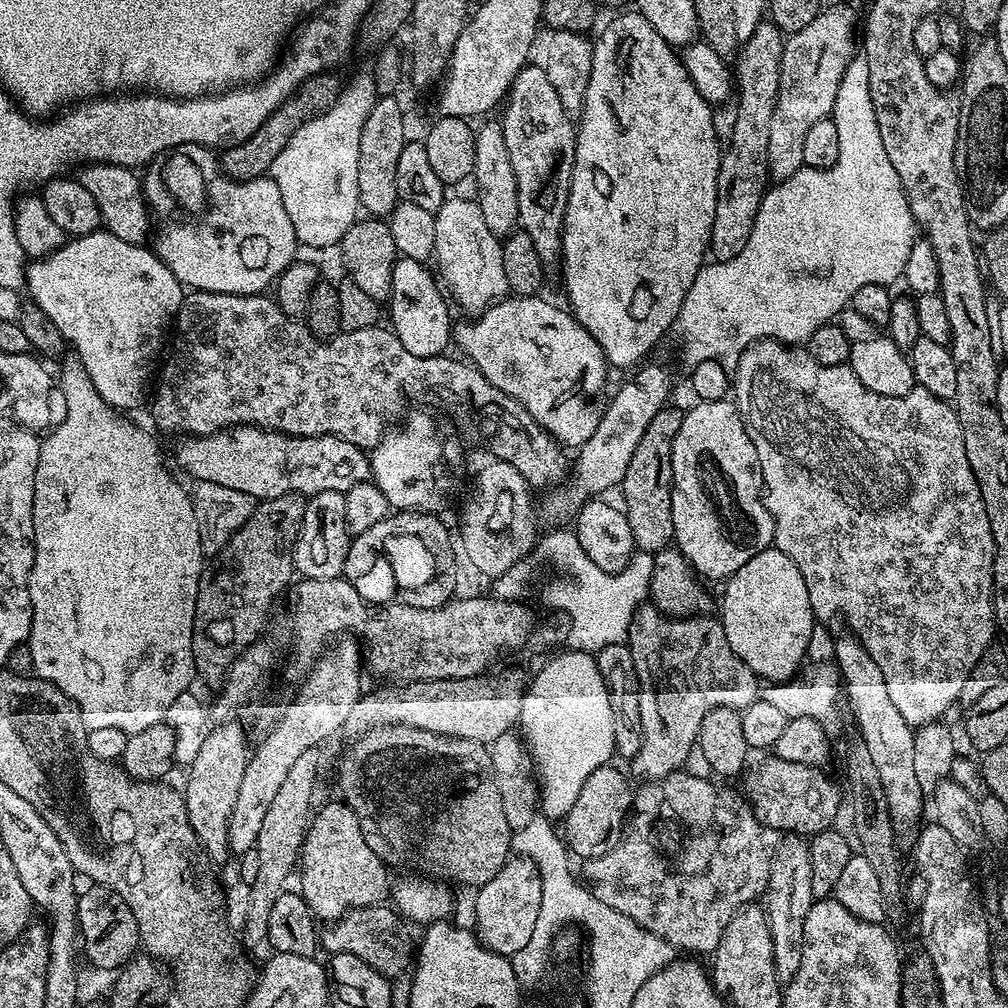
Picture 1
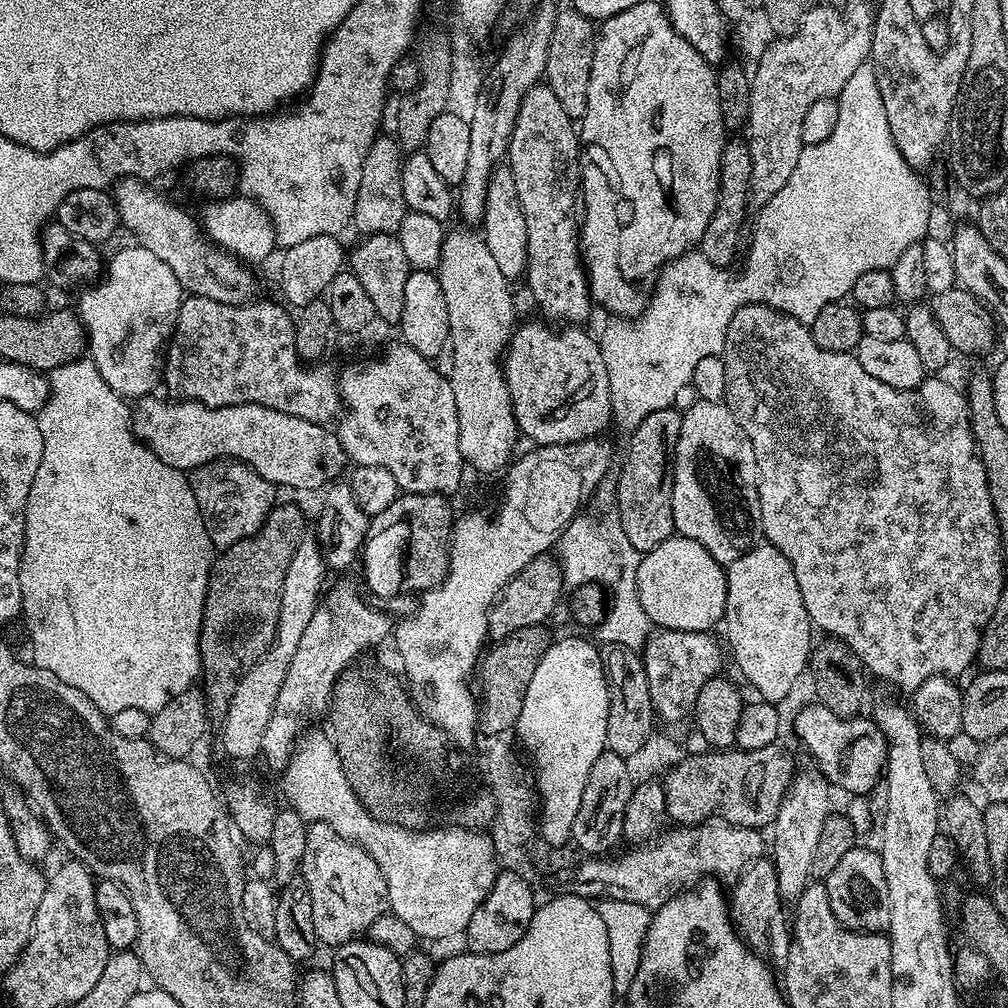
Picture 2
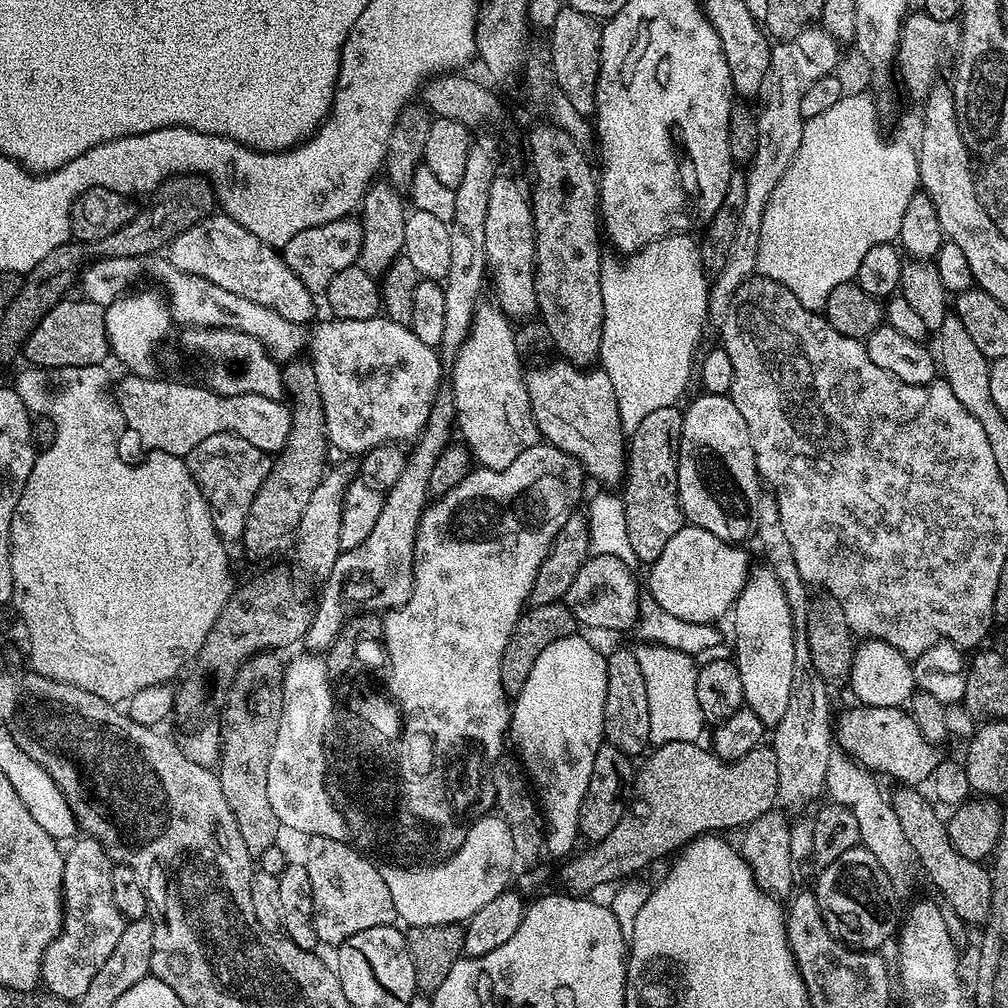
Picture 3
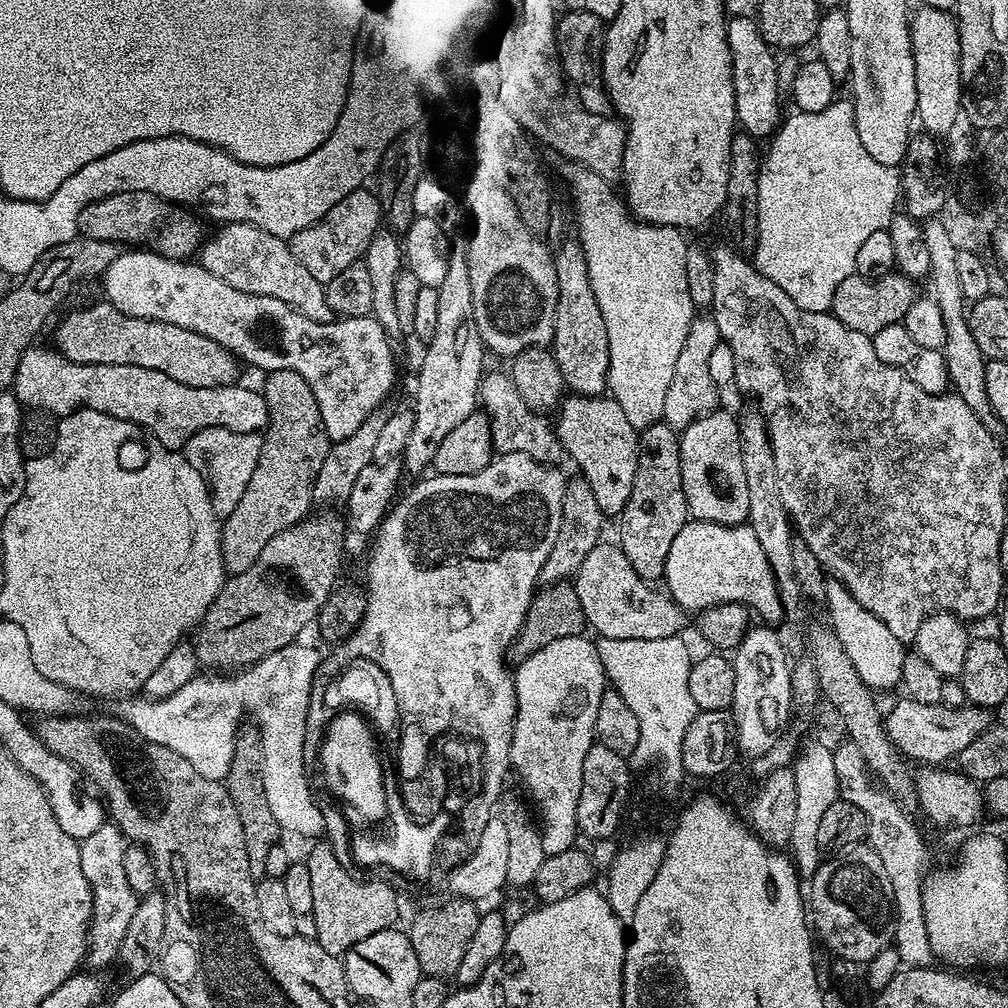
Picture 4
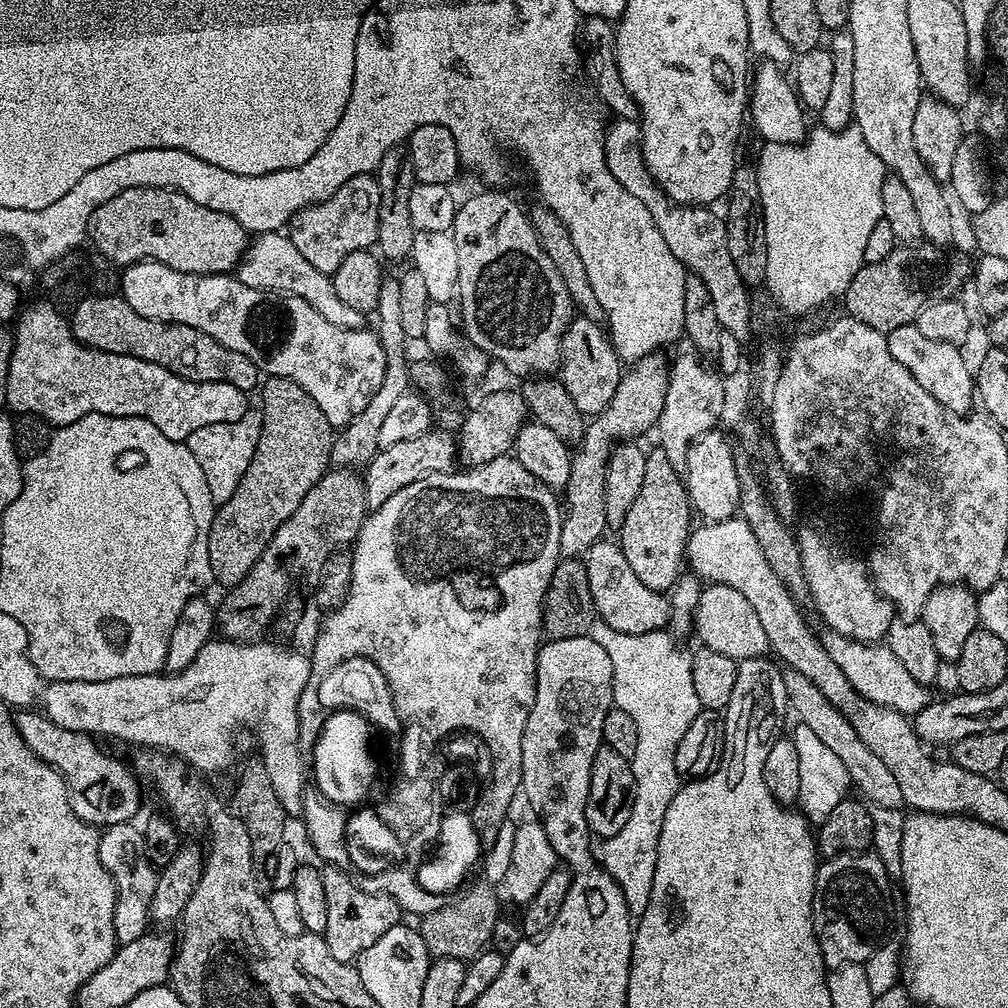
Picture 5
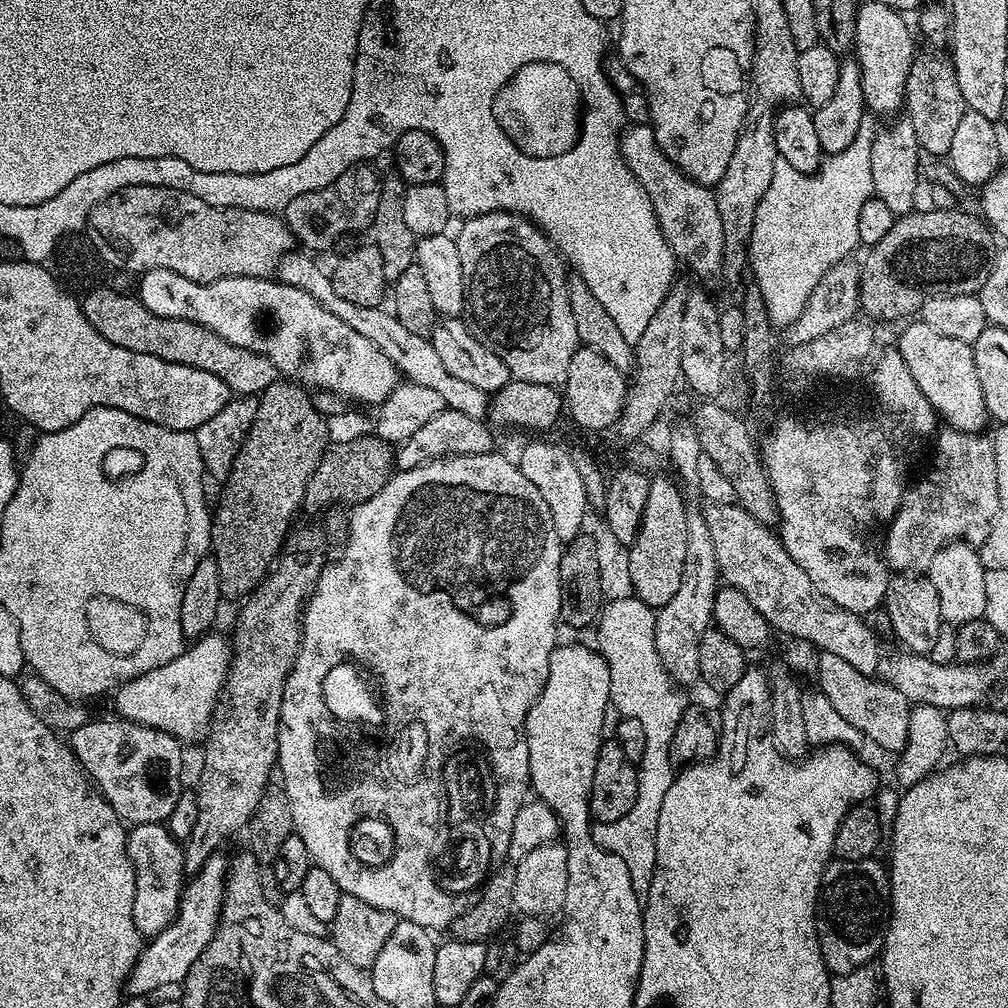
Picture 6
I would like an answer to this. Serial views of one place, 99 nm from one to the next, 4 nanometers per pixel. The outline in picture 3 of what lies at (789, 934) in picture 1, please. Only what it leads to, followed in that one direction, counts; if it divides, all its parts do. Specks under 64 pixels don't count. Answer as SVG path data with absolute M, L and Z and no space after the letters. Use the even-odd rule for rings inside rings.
M761 493L756 503L756 534L760 548L764 551L767 567L772 569L774 578L786 594L786 602L792 611L792 629L794 630L794 682L790 682L790 703L782 722L774 726L776 732L770 741L772 753L778 762L778 796L790 807L808 804L816 795L825 791L826 768L830 754L834 749L834 712L828 709L829 685L816 672L811 661L810 646L807 645L807 612L810 603L809 585L798 574L794 566L793 551L790 542L786 542L786 533L782 531L782 518L778 518L775 497L771 493Z

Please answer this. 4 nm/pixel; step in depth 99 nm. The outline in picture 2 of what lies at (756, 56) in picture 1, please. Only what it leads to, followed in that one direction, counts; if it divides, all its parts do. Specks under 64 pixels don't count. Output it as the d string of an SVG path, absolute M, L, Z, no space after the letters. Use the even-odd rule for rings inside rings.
M732 138L725 143L720 163L720 189L714 206L714 214L710 218L710 226L706 226L706 234L702 234L698 251L716 268L727 269L728 264L736 256L736 246L740 242L740 231L744 228L744 219L750 216L748 191L750 190L751 158L750 150L743 139Z

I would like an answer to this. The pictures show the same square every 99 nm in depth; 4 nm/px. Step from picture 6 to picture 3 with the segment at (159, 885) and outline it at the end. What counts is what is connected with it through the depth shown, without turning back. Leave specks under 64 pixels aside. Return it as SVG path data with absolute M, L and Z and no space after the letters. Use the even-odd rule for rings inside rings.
M80 839L64 852L64 924L54 943L45 950L40 967L43 987L48 987L55 999L69 1002L78 1001L86 994L94 974L102 970L106 958L110 958L114 946L118 946L126 923L114 902L113 861L99 842Z

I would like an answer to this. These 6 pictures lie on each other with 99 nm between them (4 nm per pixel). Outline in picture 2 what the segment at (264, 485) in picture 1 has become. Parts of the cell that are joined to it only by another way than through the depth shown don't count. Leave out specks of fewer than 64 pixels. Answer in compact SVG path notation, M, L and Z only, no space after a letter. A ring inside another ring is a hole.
M155 395L143 397L132 408L132 435L162 458L166 466L179 472L187 473L229 456L229 461L247 464L281 489L323 489L339 477L336 475L346 465L339 435L323 424L306 422L297 416L282 414L282 410L270 410L257 404L211 408L193 400L156 399Z

